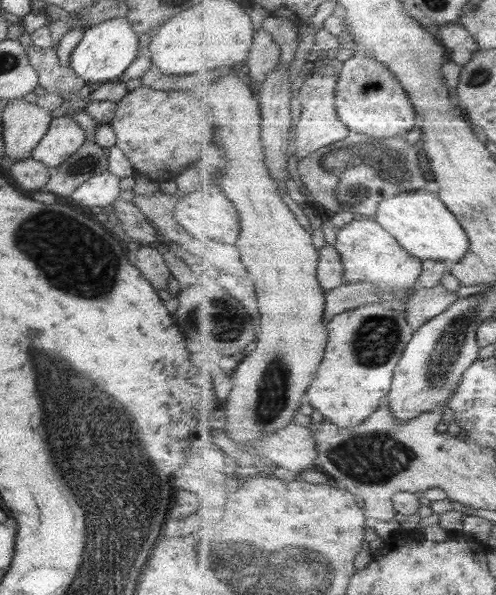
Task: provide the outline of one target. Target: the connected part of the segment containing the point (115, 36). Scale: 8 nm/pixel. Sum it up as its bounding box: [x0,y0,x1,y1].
[69,17,139,83]

